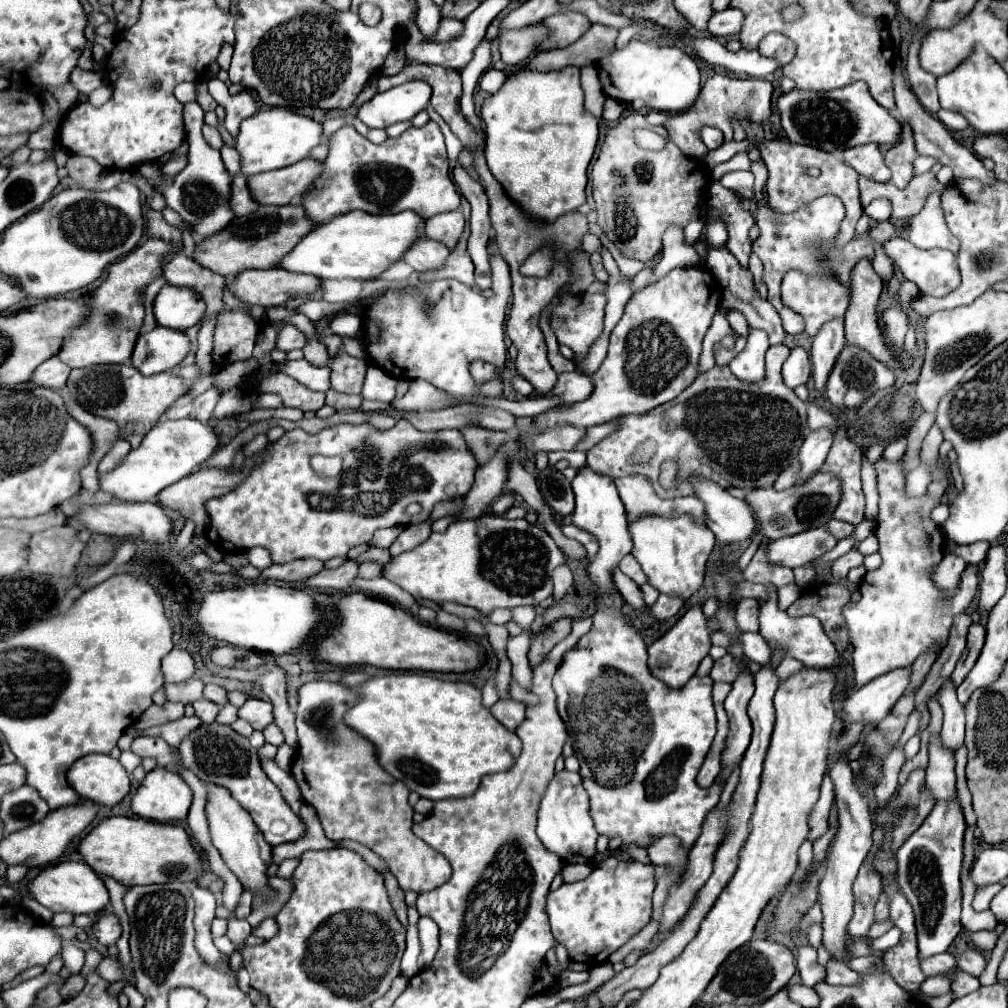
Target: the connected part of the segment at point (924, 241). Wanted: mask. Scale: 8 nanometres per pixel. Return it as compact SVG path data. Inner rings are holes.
M932 191L926 197L922 211L908 223L908 239L920 249L950 249L958 253L958 239L948 231L940 209L940 191Z

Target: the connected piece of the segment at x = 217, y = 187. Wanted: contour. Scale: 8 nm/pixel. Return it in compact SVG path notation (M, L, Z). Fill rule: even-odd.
M196 101L184 105L184 125L186 125L186 137L190 143L188 165L182 173L176 175L176 179L172 183L162 185L162 195L166 199L166 205L172 207L194 229L194 233L208 237L208 235L224 229L228 225L228 221L234 219L234 213L228 207L232 177L224 169L220 151L208 147L208 143L202 137L204 111Z

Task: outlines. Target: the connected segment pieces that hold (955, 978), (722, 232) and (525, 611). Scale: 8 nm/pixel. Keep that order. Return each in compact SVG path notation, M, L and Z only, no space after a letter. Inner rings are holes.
M952 969L950 977L952 977L952 991L955 997L964 997L980 987L980 981L976 977L972 977L970 973L964 973L960 969Z
M712 216L708 217L706 223L706 241L708 245L726 245L728 241L728 231L722 221L716 221Z
M516 607L516 609L512 609L512 617L514 617L514 621L520 625L520 627L524 627L524 629L530 629L530 623L534 621L534 607Z

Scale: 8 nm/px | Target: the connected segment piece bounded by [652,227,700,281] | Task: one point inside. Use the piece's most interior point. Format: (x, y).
(676, 253)

